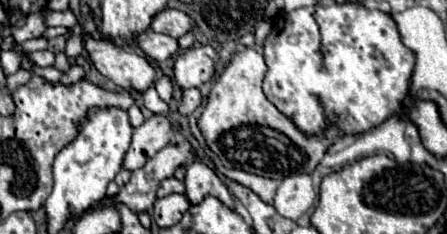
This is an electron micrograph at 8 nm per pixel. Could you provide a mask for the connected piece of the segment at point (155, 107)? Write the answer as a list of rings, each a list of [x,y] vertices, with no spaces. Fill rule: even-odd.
[[[150,87],[142,97],[144,97],[144,105],[146,105],[152,113],[168,113],[168,105],[158,97],[158,93],[156,93],[154,87]]]

